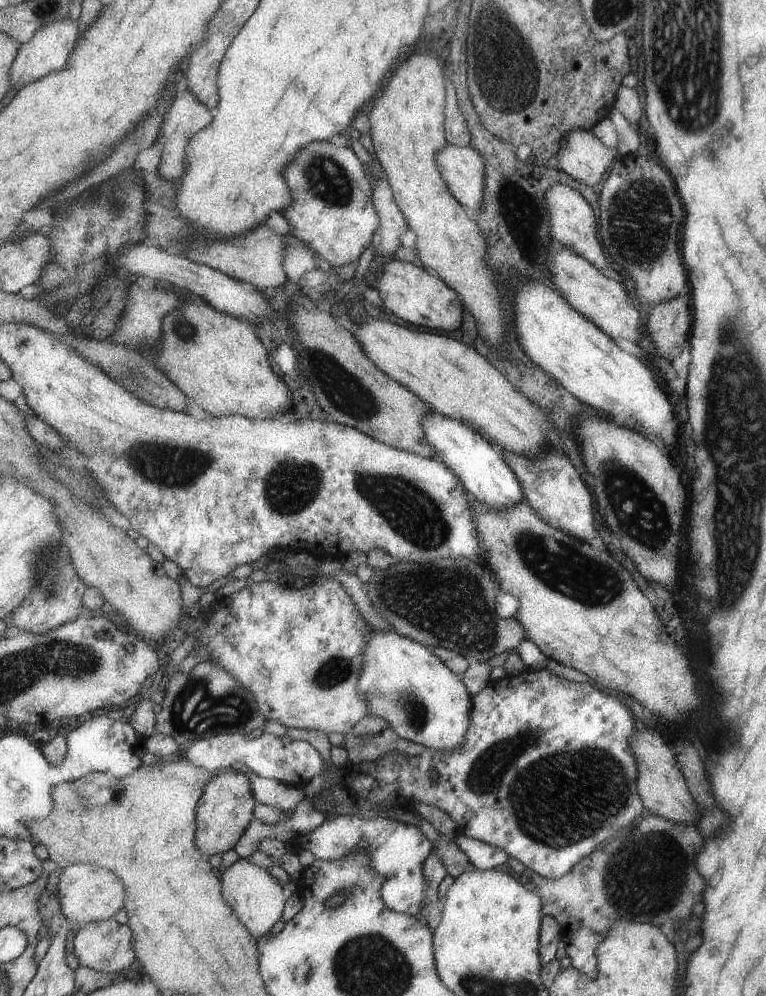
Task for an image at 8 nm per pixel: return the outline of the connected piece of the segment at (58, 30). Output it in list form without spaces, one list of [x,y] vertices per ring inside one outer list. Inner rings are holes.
[[[65,20],[65,22],[57,22],[57,24],[49,24],[43,30],[39,30],[35,34],[35,38],[31,42],[27,42],[13,66],[11,66],[11,74],[9,74],[9,84],[11,84],[11,94],[19,94],[23,88],[33,86],[33,82],[41,82],[43,78],[47,78],[49,74],[55,74],[59,70],[63,70],[71,58],[71,54],[75,52],[77,44],[79,44],[79,24],[75,24],[73,20]]]

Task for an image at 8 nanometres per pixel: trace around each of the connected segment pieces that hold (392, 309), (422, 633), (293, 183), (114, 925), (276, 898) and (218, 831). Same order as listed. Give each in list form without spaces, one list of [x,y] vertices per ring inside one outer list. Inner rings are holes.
[[[395,260],[381,274],[377,288],[387,306],[387,312],[395,314],[403,322],[409,322],[413,326],[421,326],[427,330],[439,330],[445,334],[459,330],[463,324],[463,302],[459,300],[461,296],[437,274],[431,274],[425,268]]]
[[[399,558],[385,570],[375,568],[373,578],[365,584],[365,592],[371,604],[381,612],[383,620],[389,622],[399,636],[411,638],[413,642],[419,642],[427,648],[439,646],[457,652],[469,662],[489,662],[507,650],[515,652],[531,636],[519,618],[503,620],[497,616],[497,596],[503,594],[503,586],[491,566],[481,560],[475,562],[467,558],[439,558],[435,562],[415,564]]]
[[[313,142],[297,154],[297,162],[285,170],[285,178],[295,196],[293,206],[283,214],[291,226],[291,240],[307,244],[315,254],[321,254],[333,270],[359,262],[373,248],[373,238],[381,230],[381,216],[375,208],[375,184],[351,148]]]
[[[105,918],[105,920],[93,920],[83,928],[79,928],[77,938],[73,942],[73,950],[81,966],[117,976],[117,974],[127,974],[131,964],[137,960],[133,944],[135,944],[135,932],[125,918]]]
[[[239,860],[233,866],[229,866],[221,878],[223,884],[223,896],[225,902],[233,908],[235,916],[241,920],[241,924],[245,924],[245,928],[249,930],[249,934],[261,944],[267,940],[271,928],[285,920],[285,908],[289,902],[289,894],[287,890],[283,890],[281,882],[277,878],[273,878],[267,870],[251,864],[249,860]]]
[[[227,766],[219,774],[215,774],[207,782],[207,786],[201,794],[201,802],[199,802],[197,846],[209,856],[223,854],[223,852],[235,848],[237,842],[241,840],[241,836],[249,830],[249,824],[253,822],[255,804],[259,804],[259,802],[253,792],[253,780],[249,778],[247,772],[243,772],[235,766]]]

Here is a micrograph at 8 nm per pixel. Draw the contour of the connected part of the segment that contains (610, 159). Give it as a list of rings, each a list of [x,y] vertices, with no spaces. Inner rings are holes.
[[[571,130],[569,142],[559,154],[559,168],[569,174],[571,182],[585,184],[593,188],[601,182],[603,172],[611,168],[617,160],[617,148],[605,148],[593,132]]]

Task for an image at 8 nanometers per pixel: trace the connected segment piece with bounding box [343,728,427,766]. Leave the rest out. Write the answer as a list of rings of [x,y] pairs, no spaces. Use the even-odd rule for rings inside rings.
[[[393,728],[381,730],[373,736],[357,736],[349,734],[343,742],[345,750],[349,752],[347,764],[365,764],[365,762],[377,762],[385,754],[399,752],[409,758],[421,758],[425,756],[425,748],[421,744],[415,744],[411,740],[403,740]]]

